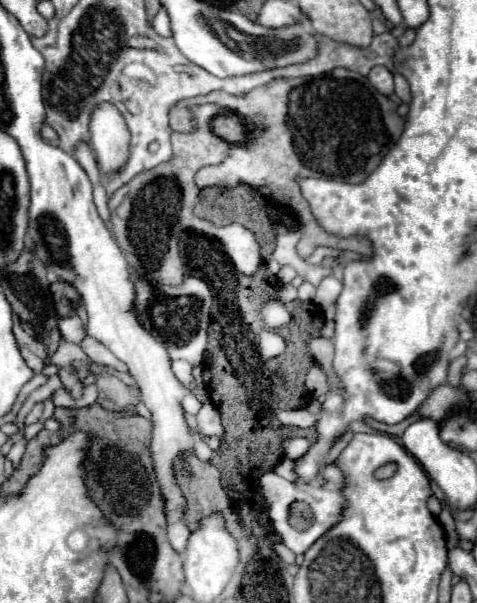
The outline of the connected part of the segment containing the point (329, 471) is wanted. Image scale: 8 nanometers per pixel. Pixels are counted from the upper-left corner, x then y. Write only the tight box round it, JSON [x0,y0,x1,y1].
[319,463,345,489]

